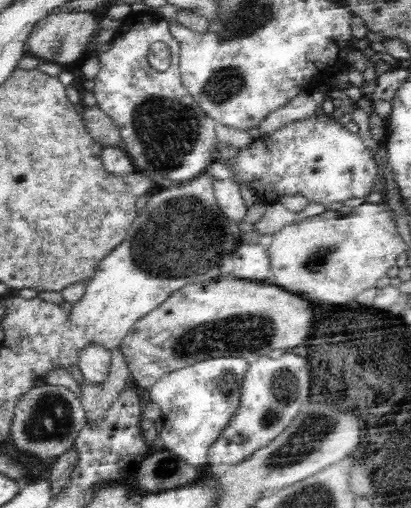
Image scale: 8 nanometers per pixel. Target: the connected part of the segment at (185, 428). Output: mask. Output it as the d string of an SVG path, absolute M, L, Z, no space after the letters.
M210 357L204 361L194 361L184 369L173 370L160 377L146 392L146 399L161 407L163 429L159 437L164 442L164 449L180 457L186 464L204 468L207 465L208 448L211 448L220 433L230 425L230 421L239 408L241 387L246 370L249 368L246 357Z

